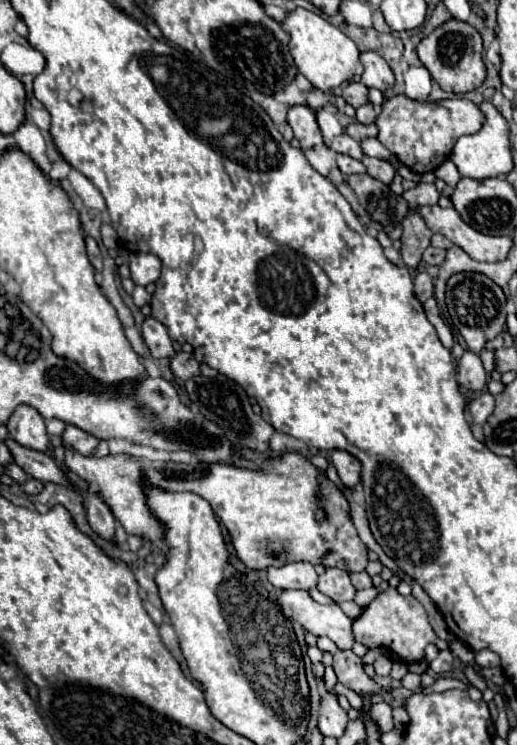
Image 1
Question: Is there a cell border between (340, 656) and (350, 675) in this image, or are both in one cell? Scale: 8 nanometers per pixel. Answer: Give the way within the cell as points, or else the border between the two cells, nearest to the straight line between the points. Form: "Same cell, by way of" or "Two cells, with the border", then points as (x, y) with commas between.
Same cell, by way of (348, 674)

